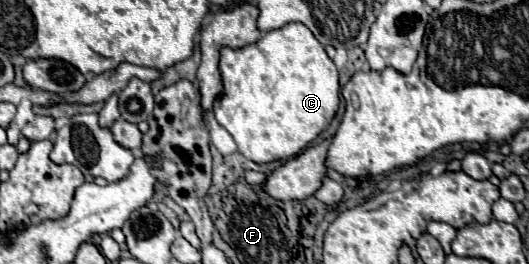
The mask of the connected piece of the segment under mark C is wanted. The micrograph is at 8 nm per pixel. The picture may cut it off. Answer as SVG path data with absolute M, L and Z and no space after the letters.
M286 24L260 36L258 42L220 52L220 70L224 92L214 104L216 120L232 134L238 152L252 162L266 164L276 160L288 160L298 156L320 132L328 128L340 106L341 86L339 72L324 46L304 24Z

